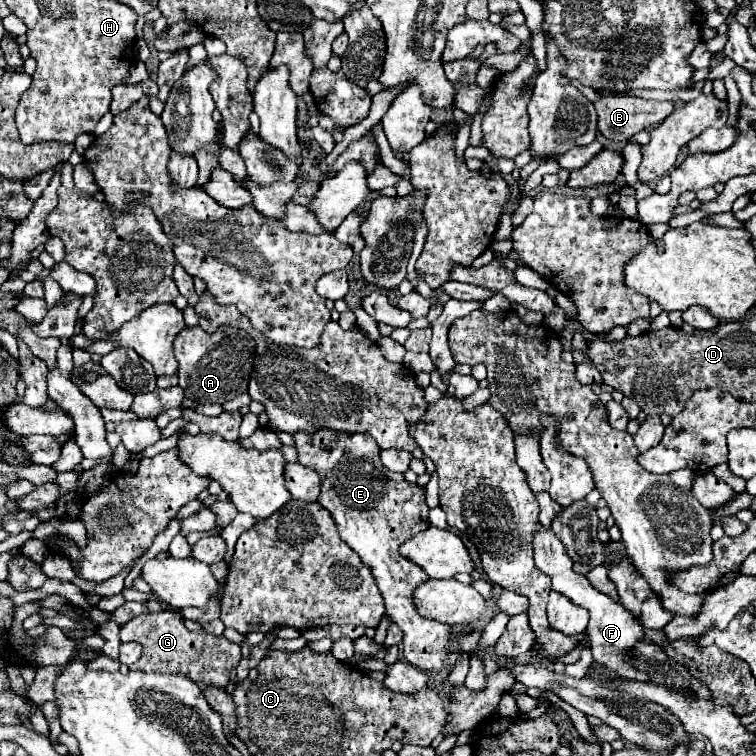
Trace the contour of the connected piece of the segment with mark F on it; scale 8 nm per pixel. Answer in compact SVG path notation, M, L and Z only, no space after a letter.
M538 526L538 530L536 530L534 560L536 560L538 570L542 570L544 574L548 574L552 578L552 588L556 592L570 598L576 606L588 610L590 622L586 626L586 636L592 646L594 662L598 662L602 666L606 664L612 672L616 672L618 676L624 676L626 680L650 682L648 680L650 676L646 672L632 666L632 650L634 650L636 642L640 642L644 638L644 628L632 616L628 616L626 610L618 602L612 602L606 594L600 594L598 590L594 590L586 576L572 570L572 560L568 558L568 554L564 554L564 546L560 546L560 542L552 534L552 530L544 530L544 526Z

